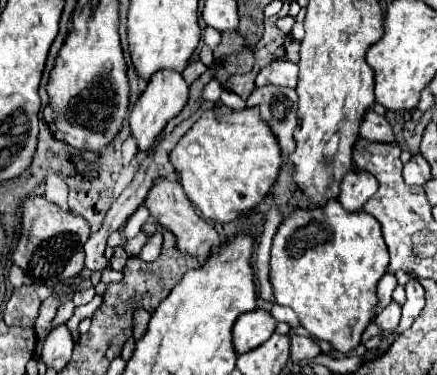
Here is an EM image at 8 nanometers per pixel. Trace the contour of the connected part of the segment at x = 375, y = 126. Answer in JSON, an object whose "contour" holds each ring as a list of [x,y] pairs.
{"contour":[[[374,109],[366,113],[360,125],[360,135],[372,143],[394,143],[394,133],[390,123],[386,121],[386,117],[378,115]]]}

